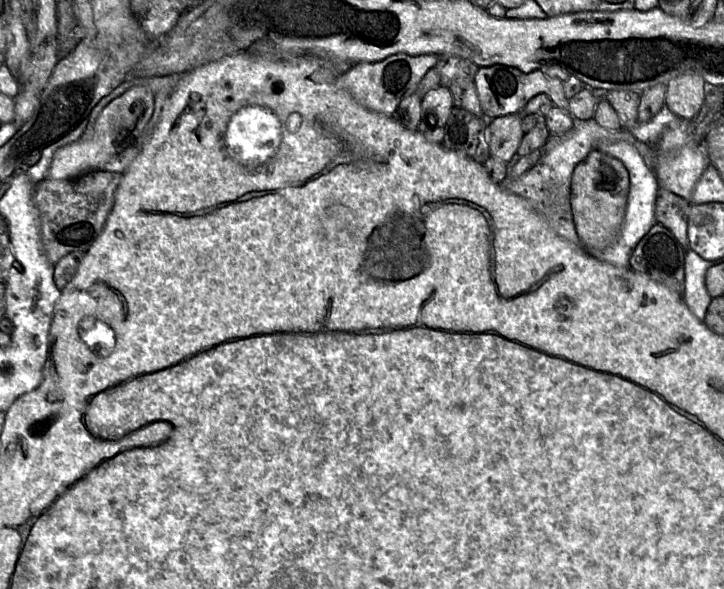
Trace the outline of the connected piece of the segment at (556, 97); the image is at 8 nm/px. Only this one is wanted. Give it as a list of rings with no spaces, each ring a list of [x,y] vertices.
[[[502,64],[479,67],[474,78],[474,85],[483,112],[483,118],[486,119],[519,113],[532,97],[540,93],[547,94],[554,106],[569,113],[569,99],[564,94],[562,81],[547,76],[540,69],[524,73],[518,68]]]

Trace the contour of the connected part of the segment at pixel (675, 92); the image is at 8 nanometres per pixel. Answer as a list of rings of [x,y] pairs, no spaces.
[[[683,73],[667,84],[666,106],[680,118],[692,121],[704,99],[705,81],[698,73]]]

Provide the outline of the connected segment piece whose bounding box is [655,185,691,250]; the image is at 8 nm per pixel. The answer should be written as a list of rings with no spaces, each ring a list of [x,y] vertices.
[[[659,185],[655,203],[658,224],[668,228],[685,250],[690,249],[688,239],[688,216],[690,202]]]

